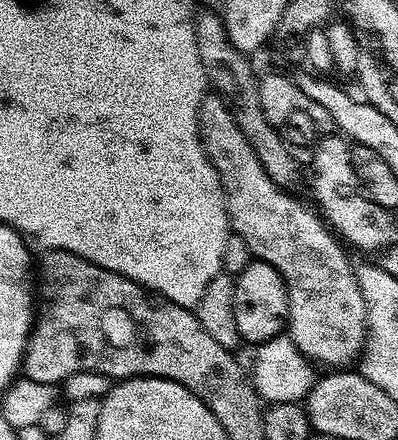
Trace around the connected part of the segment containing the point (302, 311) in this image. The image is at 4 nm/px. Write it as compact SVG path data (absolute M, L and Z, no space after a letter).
M205 92L196 122L200 124L200 142L204 144L206 155L218 171L224 188L231 232L246 239L253 258L265 261L270 267L277 269L288 289L287 336L292 338L298 351L302 351L302 355L317 366L351 366L348 364L352 360L355 362L365 348L365 338L369 331L369 312L360 290L357 270L354 265L352 269L347 255L344 254L345 246L337 240L333 230L325 224L321 214L311 204L303 205L298 198L288 194L291 192L287 188L273 183L262 163L258 161L254 147L246 143L246 135L242 135L238 123L234 123L230 107L215 92Z

